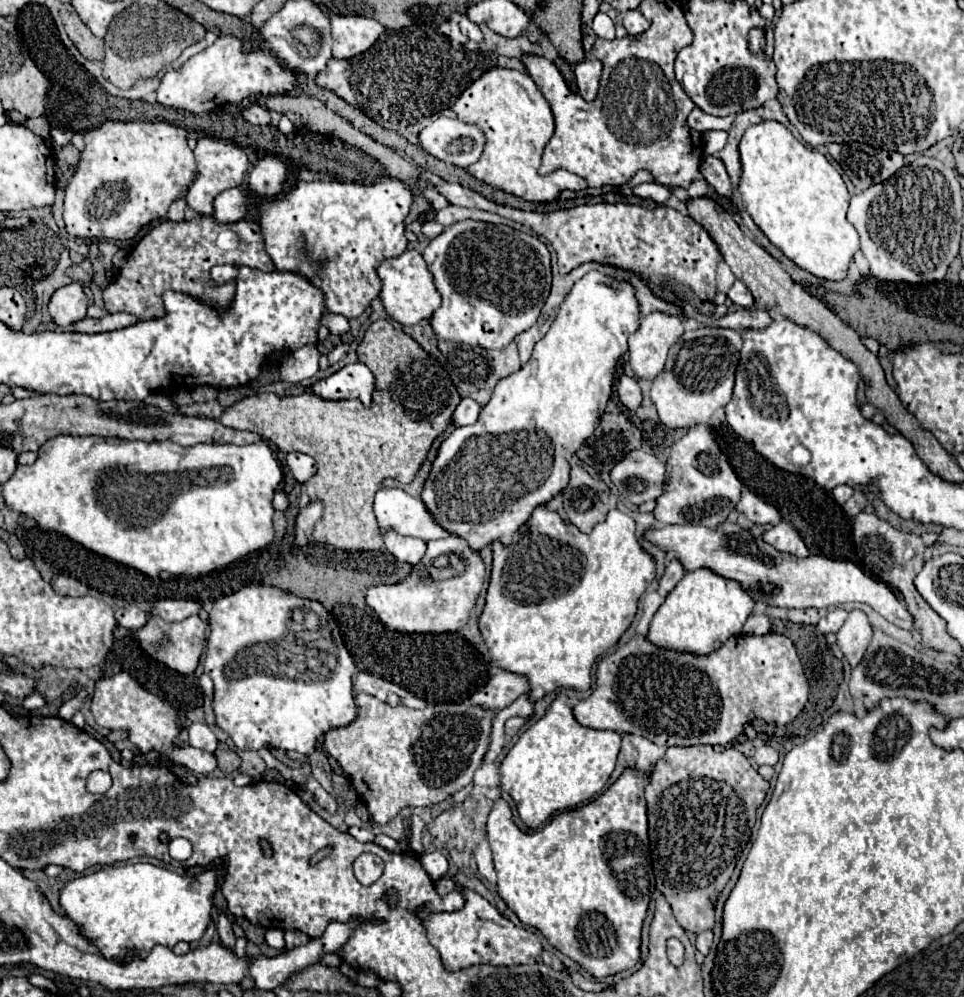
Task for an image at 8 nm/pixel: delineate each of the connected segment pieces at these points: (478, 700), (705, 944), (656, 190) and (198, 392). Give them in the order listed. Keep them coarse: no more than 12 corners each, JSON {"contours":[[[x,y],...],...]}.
{"contours":[[[496,665],[472,695],[480,707],[504,709],[530,689],[518,673]],[[704,931],[696,937],[696,949],[708,955],[712,931]],[[642,183],[634,195],[666,203],[672,195],[668,185]],[[198,387],[192,391],[196,403],[216,399],[214,387]]]}

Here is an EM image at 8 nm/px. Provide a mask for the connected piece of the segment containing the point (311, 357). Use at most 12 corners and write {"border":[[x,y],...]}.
{"border":[[306,345],[282,365],[284,383],[298,385],[319,370],[320,353]]}

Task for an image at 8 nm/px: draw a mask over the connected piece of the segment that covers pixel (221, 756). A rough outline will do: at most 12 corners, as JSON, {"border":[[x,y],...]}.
{"border":[[224,743],[216,749],[218,767],[230,775],[242,759]]}

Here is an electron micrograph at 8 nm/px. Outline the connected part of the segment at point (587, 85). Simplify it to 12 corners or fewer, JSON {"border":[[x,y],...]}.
{"border":[[584,59],[576,65],[578,91],[584,101],[598,93],[602,63]]}

